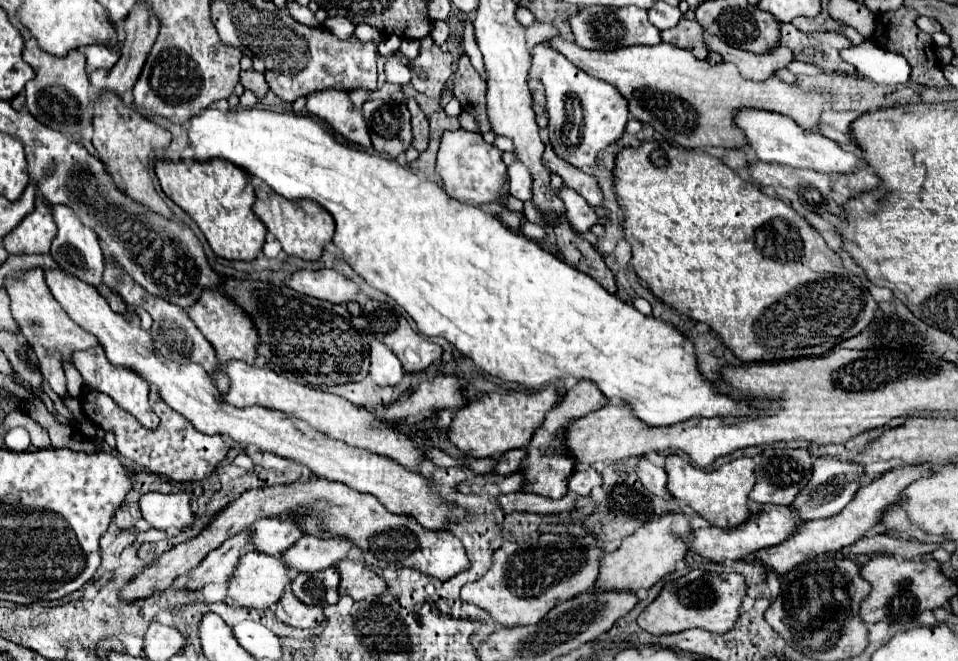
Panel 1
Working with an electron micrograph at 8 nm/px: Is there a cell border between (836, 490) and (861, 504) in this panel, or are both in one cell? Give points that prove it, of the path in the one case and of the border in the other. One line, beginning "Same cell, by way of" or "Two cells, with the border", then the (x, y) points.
Two cells, with the border (802, 521), (808, 522), (838, 514), (851, 502), (857, 490), (866, 481)

